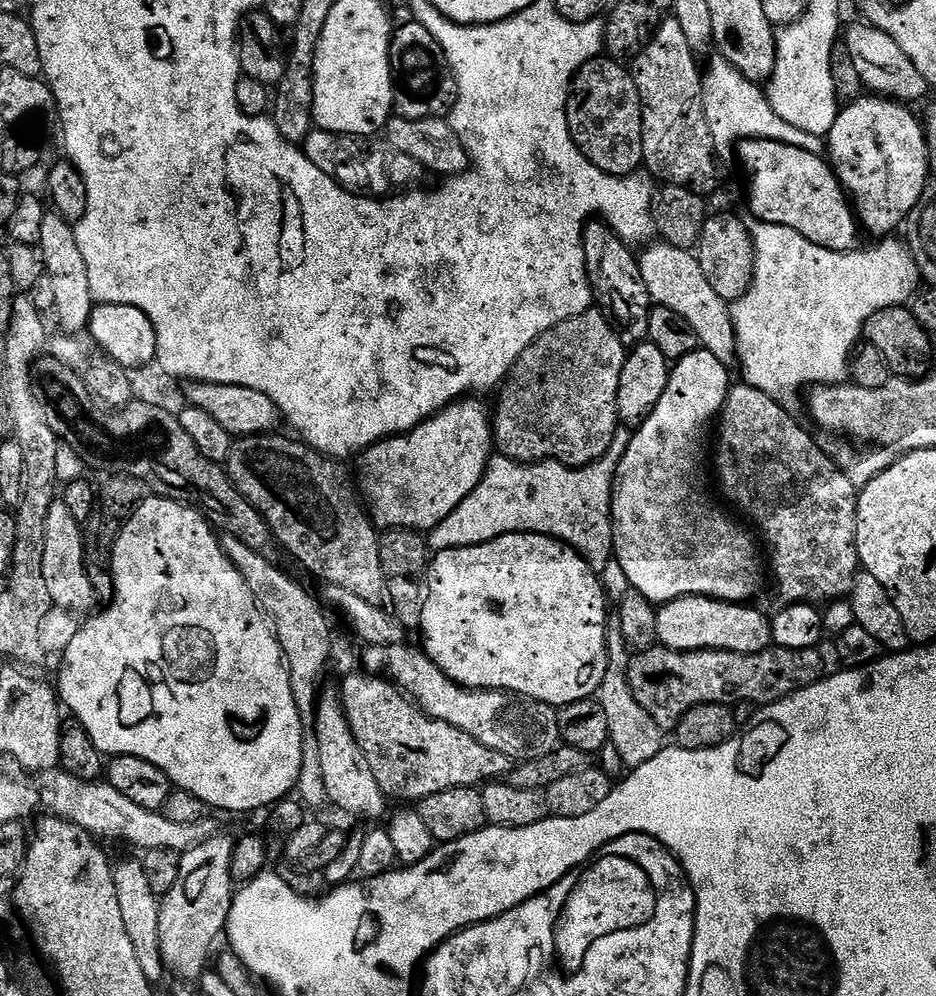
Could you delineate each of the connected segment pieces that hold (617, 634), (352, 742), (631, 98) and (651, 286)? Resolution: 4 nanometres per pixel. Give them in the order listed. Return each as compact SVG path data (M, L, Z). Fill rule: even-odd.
M617 614L609 615L606 630L608 650L606 677L600 684L596 698L607 718L609 743L616 748L619 763L624 764L625 769L631 770L644 765L650 758L654 758L661 750L662 741L658 736L659 733L653 729L648 730L642 726L641 720L636 718L636 714L641 715L643 713L643 708L635 701L628 682L628 668L631 664L632 652L624 638L621 620Z
M328 712L316 720L316 747L314 753L322 768L325 794L329 805L341 808L352 816L361 816L364 820L380 820L387 810L389 801L378 786L358 742L348 728L348 720L342 714L336 716Z
M611 58L592 59L584 64L576 75L572 78L572 86L568 89L568 129L572 135L572 140L576 144L576 149L582 153L590 163L598 170L602 170L611 176L631 176L644 163L644 110L640 107L640 95L636 89L636 84L632 80L632 73L623 63L617 62Z
M657 242L650 245L644 253L639 253L638 263L638 279L648 291L649 301L680 315L687 321L703 351L713 352L725 366L731 365L738 349L729 312L730 304L729 301L718 298L718 294L714 294L710 282L706 282L702 274L699 259L687 248L676 248L672 244Z

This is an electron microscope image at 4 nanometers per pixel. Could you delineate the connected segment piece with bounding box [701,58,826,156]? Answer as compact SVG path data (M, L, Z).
M716 58L716 61L703 73L701 84L703 86L703 112L706 114L712 145L715 146L717 155L724 156L731 144L733 147L744 139L782 141L786 145L817 154L825 149L823 137L799 130L782 120L770 106L763 89L755 81L748 80L727 60Z

